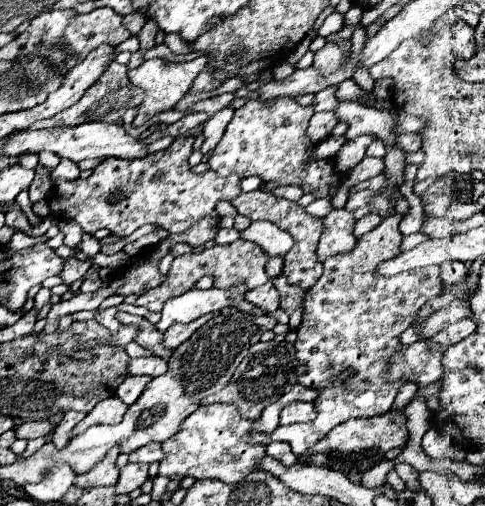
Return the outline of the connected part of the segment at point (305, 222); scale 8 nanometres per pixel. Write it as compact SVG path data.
M252 190L252 192L242 192L238 198L230 200L230 204L238 210L240 216L248 216L250 220L270 220L274 222L278 228L286 230L292 238L294 238L294 246L290 248L290 252L284 256L284 276L288 278L290 284L302 286L304 290L312 288L316 284L316 280L322 274L322 262L316 256L316 246L320 240L320 234L324 230L322 218L314 218L310 216L298 202L290 202L286 198L276 198L270 192L264 190Z

